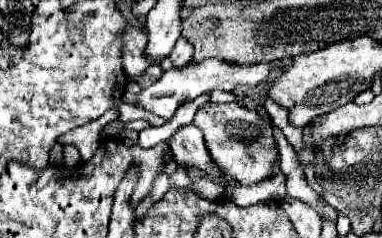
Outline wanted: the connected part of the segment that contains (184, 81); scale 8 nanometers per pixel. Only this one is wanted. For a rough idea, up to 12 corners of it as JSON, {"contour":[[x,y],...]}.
{"contour":[[205,58],[167,70],[141,90],[139,106],[169,120],[177,106],[207,90],[257,86],[275,62],[239,66]]}

